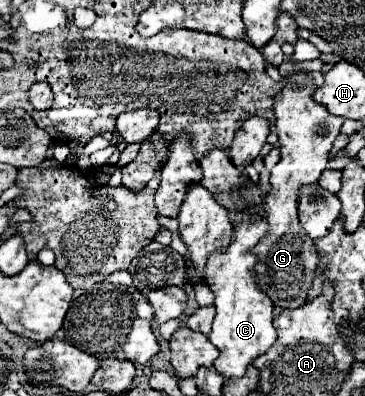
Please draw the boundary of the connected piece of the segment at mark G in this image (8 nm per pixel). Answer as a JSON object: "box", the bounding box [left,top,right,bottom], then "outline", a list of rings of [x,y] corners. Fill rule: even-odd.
{"box":[256,72,344,308],"outline":[[[290,72],[282,78],[282,84],[282,90],[274,96],[274,132],[278,134],[278,148],[282,158],[270,170],[272,192],[264,198],[264,216],[268,216],[270,230],[268,236],[256,246],[256,256],[260,256],[256,274],[260,276],[260,286],[268,292],[276,306],[298,308],[306,302],[314,270],[318,266],[318,254],[312,246],[312,238],[308,238],[298,222],[298,188],[318,182],[322,170],[326,168],[332,142],[340,134],[344,118],[330,114],[326,106],[312,100],[316,84],[308,72]]]}

